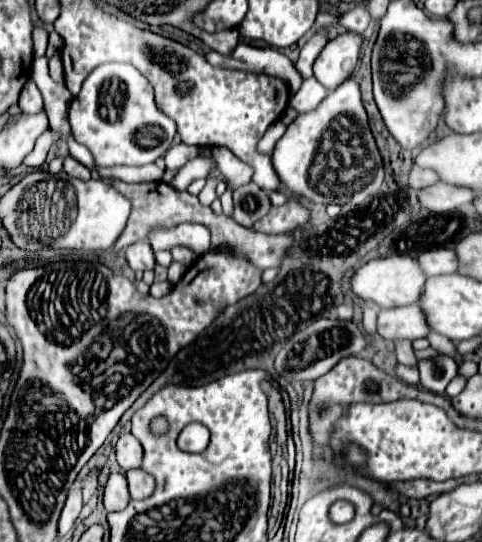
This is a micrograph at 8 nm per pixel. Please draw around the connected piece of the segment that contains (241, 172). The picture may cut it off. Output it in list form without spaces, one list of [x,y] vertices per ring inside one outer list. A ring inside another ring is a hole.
[[[211,147],[211,153],[213,153],[215,161],[219,163],[221,173],[225,173],[225,177],[233,185],[233,189],[251,181],[251,175],[253,175],[251,167],[245,165],[241,159],[237,159],[229,149],[225,149],[225,147]]]

